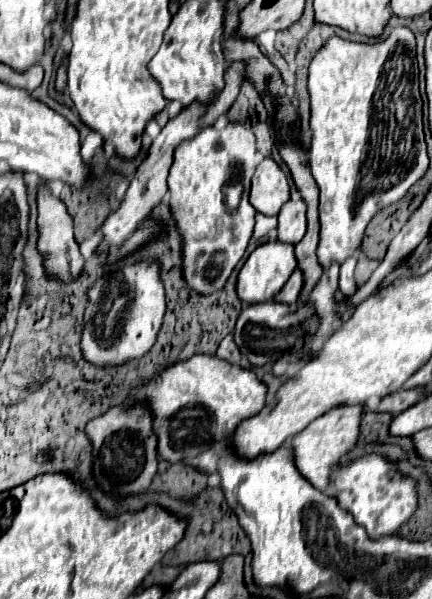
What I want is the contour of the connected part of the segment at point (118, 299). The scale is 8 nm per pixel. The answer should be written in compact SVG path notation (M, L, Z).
M140 260L136 264L116 266L110 272L116 270L122 272L122 280L96 280L88 288L80 348L84 360L98 368L114 368L146 356L156 342L166 312L160 264L156 260Z

